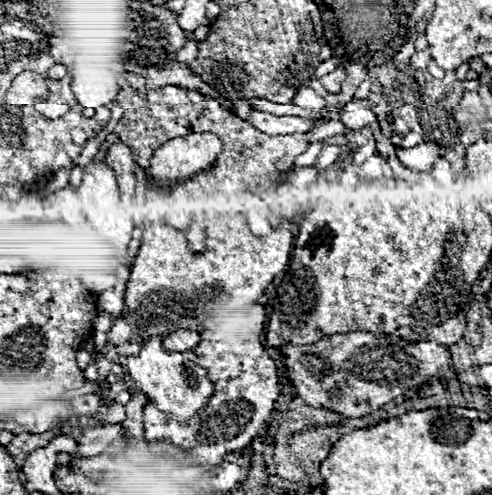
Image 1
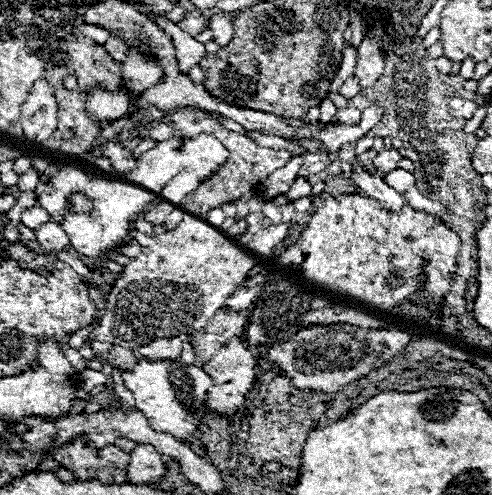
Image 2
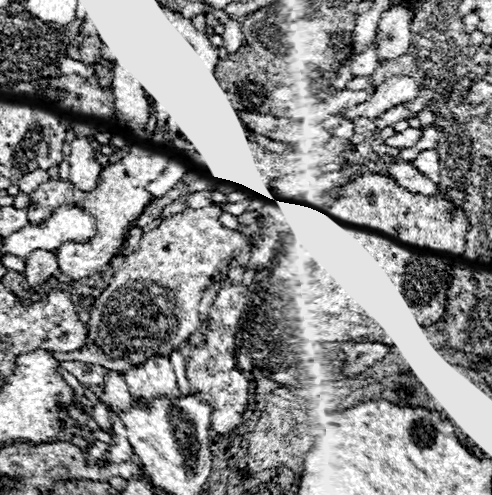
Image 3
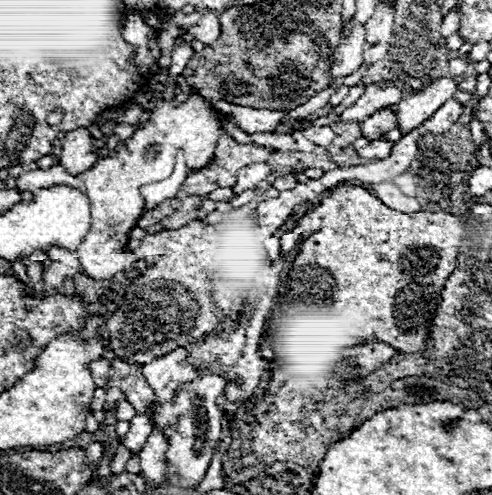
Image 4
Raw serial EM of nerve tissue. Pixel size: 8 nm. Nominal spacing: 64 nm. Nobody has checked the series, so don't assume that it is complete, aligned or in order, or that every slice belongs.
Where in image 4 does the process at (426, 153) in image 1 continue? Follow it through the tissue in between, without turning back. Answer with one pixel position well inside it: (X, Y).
(376, 150)

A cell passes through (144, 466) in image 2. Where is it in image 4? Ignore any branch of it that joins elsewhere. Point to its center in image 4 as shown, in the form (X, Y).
(153, 459)

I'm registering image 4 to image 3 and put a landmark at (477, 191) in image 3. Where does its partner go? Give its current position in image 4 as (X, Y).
(454, 202)

